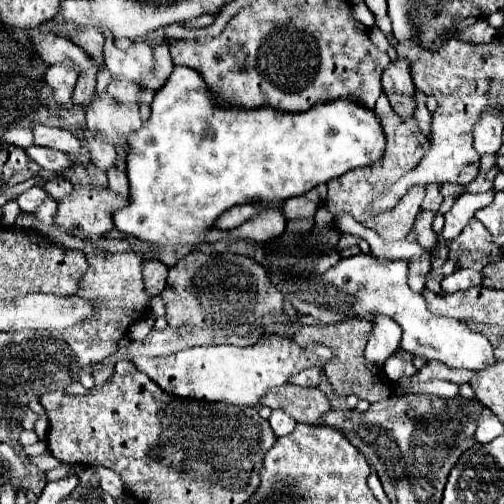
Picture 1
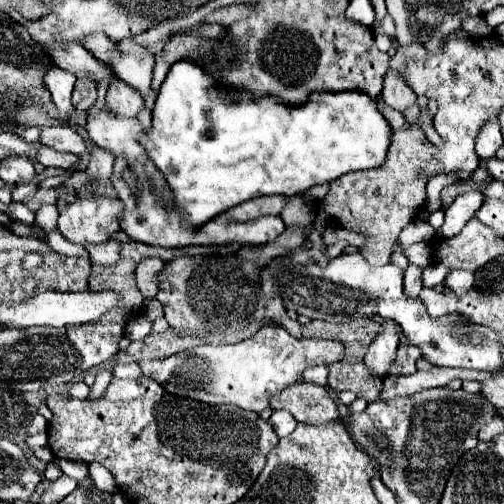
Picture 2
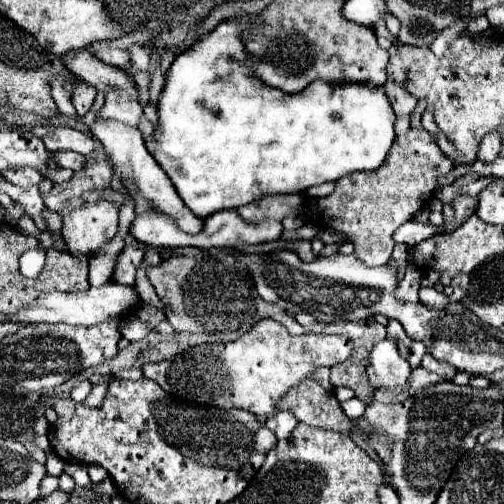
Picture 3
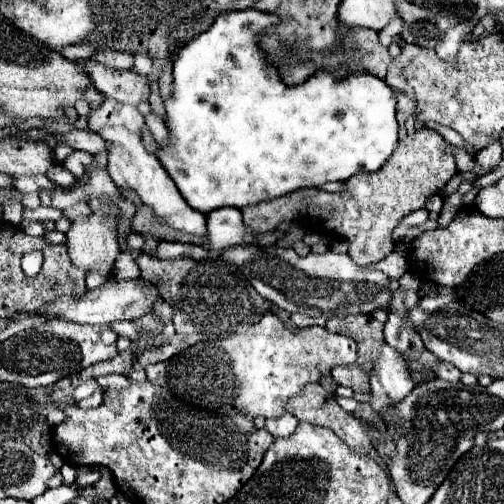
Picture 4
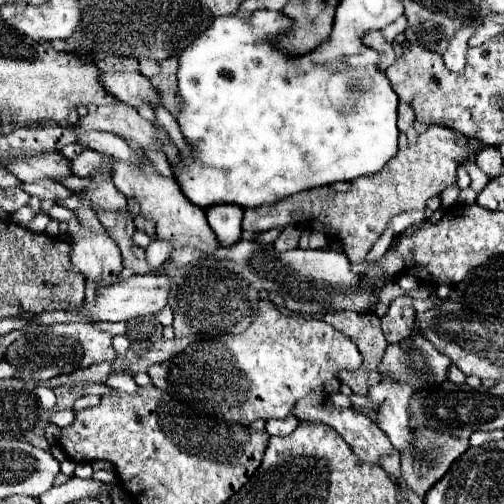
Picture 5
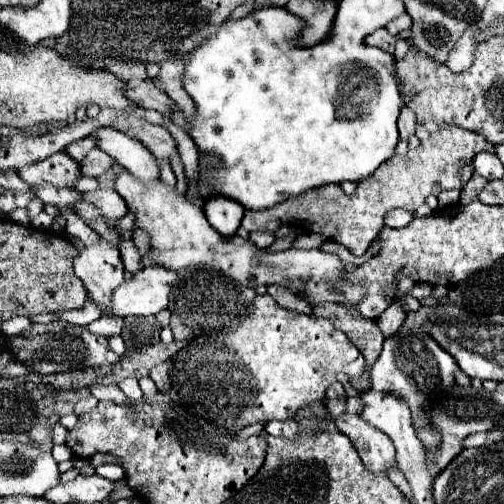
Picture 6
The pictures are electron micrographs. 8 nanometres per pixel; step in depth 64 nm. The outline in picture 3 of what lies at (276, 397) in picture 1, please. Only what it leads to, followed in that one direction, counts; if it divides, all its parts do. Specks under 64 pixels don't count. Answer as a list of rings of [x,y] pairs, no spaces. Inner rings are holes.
[[[304,380],[296,388],[292,388],[286,396],[276,404],[278,410],[288,410],[296,416],[298,422],[316,428],[330,428],[344,434],[350,434],[352,420],[346,418],[334,392],[324,390],[316,380]]]

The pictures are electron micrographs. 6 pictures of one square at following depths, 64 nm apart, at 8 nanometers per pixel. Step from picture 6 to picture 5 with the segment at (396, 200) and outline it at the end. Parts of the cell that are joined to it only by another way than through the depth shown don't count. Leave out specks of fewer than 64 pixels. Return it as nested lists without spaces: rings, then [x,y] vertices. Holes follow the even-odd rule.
[[[428,126],[428,130],[418,136],[416,144],[400,148],[398,154],[390,158],[380,172],[350,182],[348,192],[332,192],[328,186],[322,186],[278,200],[272,206],[246,208],[242,228],[254,234],[266,232],[270,228],[284,228],[288,222],[294,220],[294,212],[302,212],[312,222],[318,222],[316,226],[320,228],[320,232],[330,232],[344,244],[344,252],[352,264],[360,264],[366,260],[368,252],[384,234],[388,222],[396,214],[406,210],[420,210],[426,206],[428,198],[438,196],[444,188],[456,184],[456,168],[460,160],[466,156],[474,158],[480,148],[484,146],[464,136],[460,140],[454,140],[454,132],[448,128]]]

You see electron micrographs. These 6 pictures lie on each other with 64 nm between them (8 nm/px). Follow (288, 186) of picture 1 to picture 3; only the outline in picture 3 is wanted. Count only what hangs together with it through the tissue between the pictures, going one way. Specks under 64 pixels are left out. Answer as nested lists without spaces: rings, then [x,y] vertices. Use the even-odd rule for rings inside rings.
[[[246,16],[220,22],[210,34],[202,36],[190,50],[182,52],[172,62],[158,100],[158,126],[146,142],[148,152],[160,168],[170,174],[182,202],[200,220],[220,210],[236,210],[268,194],[300,194],[310,186],[336,182],[352,172],[376,170],[396,138],[394,112],[384,88],[368,88],[366,84],[326,84],[318,80],[304,92],[288,96],[256,80],[248,72],[250,60],[240,40],[242,24],[254,18],[256,16]],[[154,208],[144,214],[136,214],[130,224],[130,234],[142,244],[156,248],[188,246],[188,234],[182,232],[170,216],[164,216]]]

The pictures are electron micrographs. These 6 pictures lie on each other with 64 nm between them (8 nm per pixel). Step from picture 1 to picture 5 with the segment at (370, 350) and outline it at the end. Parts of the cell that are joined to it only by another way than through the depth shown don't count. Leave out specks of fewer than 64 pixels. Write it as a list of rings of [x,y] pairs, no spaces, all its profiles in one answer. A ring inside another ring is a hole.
[[[378,380],[368,392],[372,402],[378,402],[378,426],[388,434],[390,442],[398,452],[402,452],[412,442],[412,432],[408,428],[408,398],[412,396],[408,384],[396,384],[396,380]]]

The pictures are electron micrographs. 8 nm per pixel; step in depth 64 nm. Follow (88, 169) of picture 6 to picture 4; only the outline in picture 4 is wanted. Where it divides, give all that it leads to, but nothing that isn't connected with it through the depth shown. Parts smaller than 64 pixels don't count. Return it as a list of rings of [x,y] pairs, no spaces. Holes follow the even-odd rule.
[[[72,152],[64,162],[62,162],[62,166],[64,168],[68,168],[76,178],[80,178],[88,168],[90,168],[90,164],[94,162],[94,156],[92,154],[88,154],[88,152]]]

